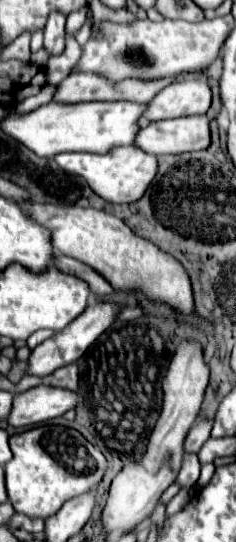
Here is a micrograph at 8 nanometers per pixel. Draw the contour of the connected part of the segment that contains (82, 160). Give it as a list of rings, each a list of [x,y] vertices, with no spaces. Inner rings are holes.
[[[136,146],[130,148],[112,148],[106,154],[88,154],[88,152],[64,152],[58,154],[56,164],[64,172],[72,172],[76,176],[82,176],[88,186],[106,202],[110,204],[132,204],[134,200],[140,200],[158,174],[158,158],[152,154],[142,152]]]

